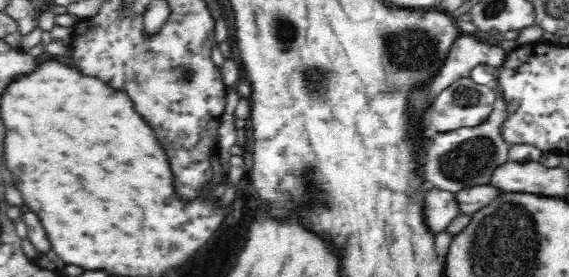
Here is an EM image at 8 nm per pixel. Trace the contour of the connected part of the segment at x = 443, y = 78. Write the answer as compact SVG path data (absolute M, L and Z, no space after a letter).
M462 33L446 57L438 78L434 78L434 82L430 82L429 88L424 92L413 94L414 105L419 107L428 99L435 99L440 90L450 86L456 79L469 78L478 64L493 66L498 72L505 65L506 57L508 54L504 48L480 42L473 36Z

